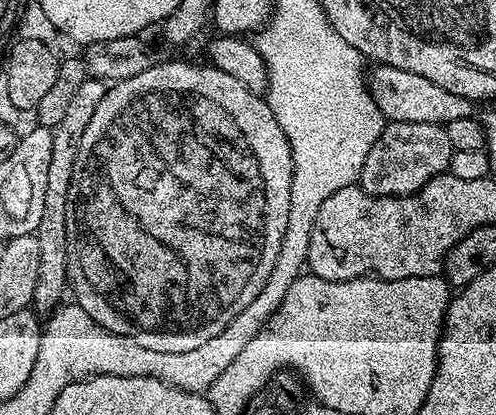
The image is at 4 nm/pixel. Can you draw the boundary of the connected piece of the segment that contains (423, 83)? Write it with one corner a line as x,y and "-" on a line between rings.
381,64
373,67
375,70
368,74
368,85
370,94
374,97
374,102
380,108
380,112
386,119
392,122
437,122
445,124
456,120
457,118
473,118
475,103
469,98
461,98
452,92
448,92
448,88
440,88
440,84
432,84
432,80
424,80
424,76
420,76
416,72
404,72
404,68
392,68

